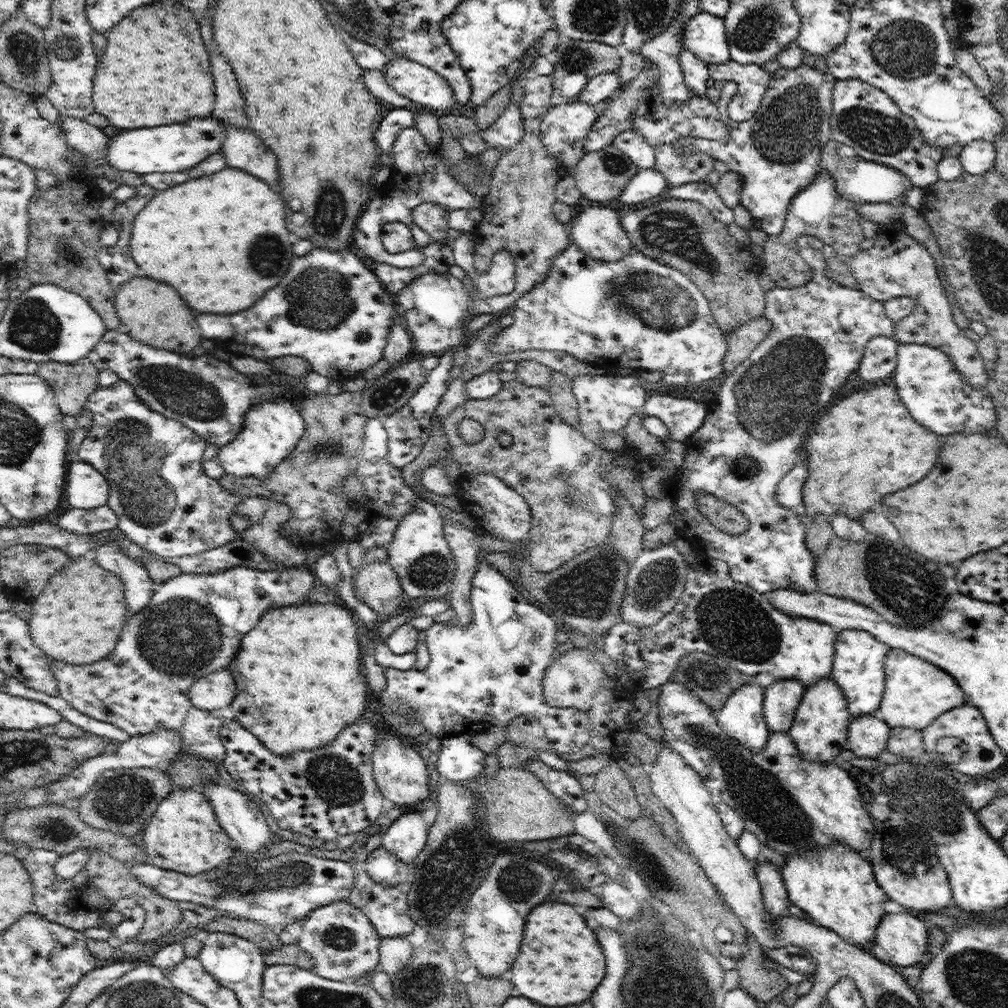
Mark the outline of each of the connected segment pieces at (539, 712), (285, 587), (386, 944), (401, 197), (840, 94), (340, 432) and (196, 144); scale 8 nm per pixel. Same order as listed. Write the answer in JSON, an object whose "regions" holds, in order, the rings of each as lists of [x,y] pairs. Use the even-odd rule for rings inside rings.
{"regions":[[[[483,554],[472,577],[470,600],[472,620],[467,627],[458,624],[440,626],[435,622],[425,630],[430,660],[424,670],[384,670],[387,686],[378,696],[381,710],[413,710],[415,719],[439,739],[462,734],[472,736],[493,726],[506,727],[511,720],[521,715],[529,715],[537,718],[545,728],[547,739],[562,757],[572,757],[590,738],[590,716],[584,710],[574,707],[553,707],[545,701],[543,695],[543,678],[553,655],[557,654],[559,643],[556,637],[561,624],[550,612],[538,607],[517,584],[486,562]]],[[[300,566],[295,570],[260,571],[248,567],[222,569],[218,573],[182,573],[157,585],[150,603],[142,611],[136,612],[126,624],[115,649],[102,660],[92,664],[75,665],[52,660],[59,695],[76,710],[93,719],[115,724],[132,736],[156,732],[160,728],[177,730],[182,737],[180,753],[203,756],[212,762],[222,763],[225,748],[219,737],[219,730],[226,719],[218,709],[200,710],[189,697],[193,682],[207,674],[227,668],[236,658],[240,640],[246,632],[256,628],[258,620],[266,610],[288,605],[306,603],[306,596],[312,594],[314,581],[313,568]]],[[[385,936],[380,941],[378,968],[391,976],[398,974],[411,961],[413,951],[406,937]]],[[[408,126],[398,133],[389,152],[394,159],[390,180],[387,184],[374,189],[372,197],[365,205],[365,210],[357,219],[355,226],[352,241],[367,257],[376,260],[376,262],[391,264],[398,268],[410,268],[424,262],[423,250],[432,240],[431,236],[424,232],[412,218],[413,208],[419,204],[436,203],[450,211],[482,208],[481,198],[474,196],[474,193],[471,193],[462,183],[458,183],[452,177],[448,167],[440,159],[440,149],[440,146],[437,149],[430,147],[424,136],[415,127]],[[396,221],[403,222],[410,227],[416,246],[412,250],[392,254],[383,247],[381,233],[385,224]]],[[[837,80],[833,90],[833,111],[829,117],[831,138],[839,144],[852,146],[857,158],[899,170],[911,180],[912,186],[926,188],[939,179],[937,164],[948,148],[928,144],[914,120],[906,116],[884,91],[863,80]]],[[[343,391],[336,395],[315,393],[305,396],[300,414],[305,422],[303,440],[300,440],[293,450],[264,480],[255,476],[234,476],[224,473],[220,484],[229,492],[244,497],[266,496],[276,502],[283,502],[290,507],[290,518],[280,526],[280,534],[291,543],[300,547],[336,546],[343,542],[341,526],[347,512],[354,510],[354,502],[348,500],[343,486],[346,479],[355,474],[361,450],[363,449],[364,428],[367,416],[361,407],[361,391]]],[[[200,118],[200,120],[188,120],[186,124],[170,124],[160,128],[138,128],[138,130],[122,130],[109,142],[107,159],[111,167],[123,171],[138,174],[150,174],[150,172],[186,172],[200,164],[202,160],[221,152],[226,140],[225,126],[216,118]]]]}

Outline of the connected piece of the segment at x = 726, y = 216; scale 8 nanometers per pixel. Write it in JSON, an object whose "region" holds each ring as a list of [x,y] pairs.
{"region":[[[704,181],[690,182],[682,186],[668,186],[665,196],[679,198],[680,200],[695,200],[702,203],[708,210],[725,225],[732,224],[735,219],[733,209],[723,203],[717,190]]]}

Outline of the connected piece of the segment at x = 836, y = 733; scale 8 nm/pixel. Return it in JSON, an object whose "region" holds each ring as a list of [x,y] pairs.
{"region":[[[832,676],[805,687],[801,705],[796,709],[788,734],[796,743],[799,755],[810,762],[834,762],[839,752],[848,748],[848,725],[851,721],[846,697]]]}

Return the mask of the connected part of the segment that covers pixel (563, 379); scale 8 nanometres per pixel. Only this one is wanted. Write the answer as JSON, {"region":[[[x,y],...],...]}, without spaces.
{"region":[[[552,371],[553,381],[547,387],[554,408],[559,412],[561,419],[568,425],[579,428],[579,408],[577,398],[571,387],[572,379],[558,371]]]}

